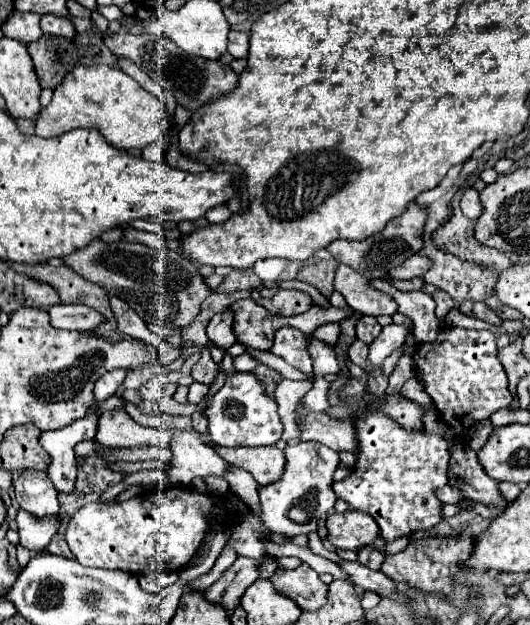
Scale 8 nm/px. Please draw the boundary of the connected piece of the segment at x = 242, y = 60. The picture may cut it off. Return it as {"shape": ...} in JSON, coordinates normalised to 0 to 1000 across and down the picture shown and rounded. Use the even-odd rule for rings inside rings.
{"shape":[[[436,50],[430,54],[432,85],[443,91],[443,98],[436,101],[436,110],[443,110],[447,117],[455,117],[466,104],[466,88],[470,85],[470,56],[466,53],[447,53]]]}

